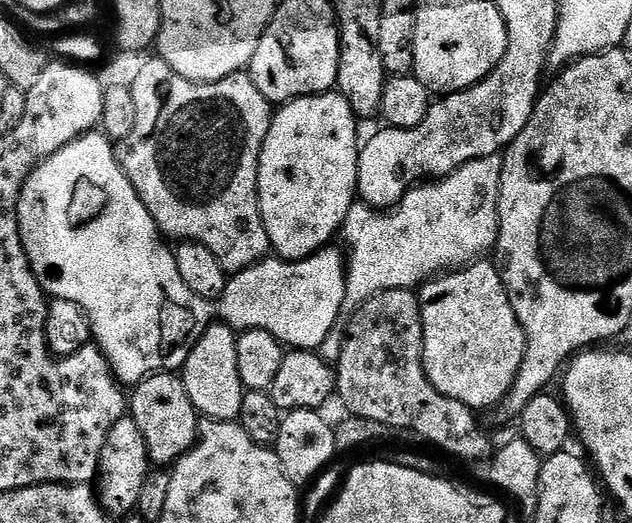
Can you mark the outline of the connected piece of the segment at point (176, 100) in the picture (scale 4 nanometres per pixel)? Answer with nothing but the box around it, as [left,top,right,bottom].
[118,60,274,272]

